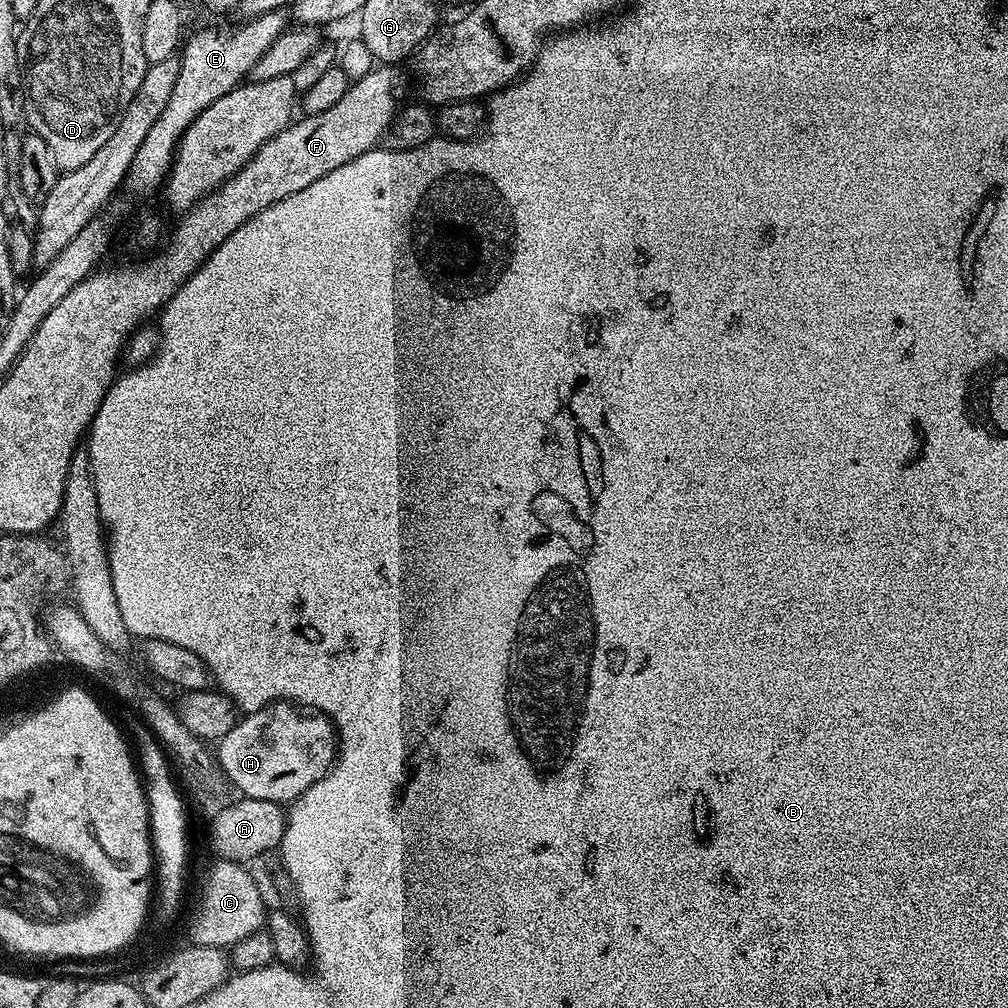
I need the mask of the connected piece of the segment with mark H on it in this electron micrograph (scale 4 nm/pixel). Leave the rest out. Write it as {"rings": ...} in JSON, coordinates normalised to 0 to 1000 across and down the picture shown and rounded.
{"rings":[[[273,694],[260,700],[260,704],[239,709],[234,718],[216,735],[212,750],[216,755],[221,773],[227,774],[235,782],[239,791],[260,796],[272,796],[279,800],[289,799],[312,776],[315,776],[335,753],[335,735],[333,721],[323,710],[315,706],[303,704],[284,694]]]}

